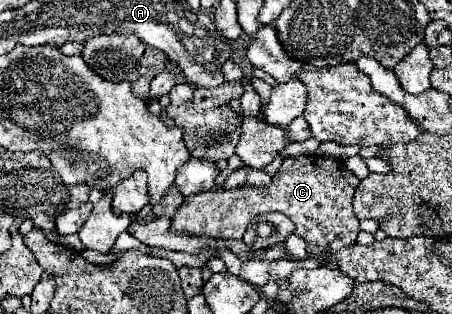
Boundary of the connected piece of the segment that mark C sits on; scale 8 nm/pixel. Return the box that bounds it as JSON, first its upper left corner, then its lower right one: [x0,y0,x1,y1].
[173,155,359,255]

